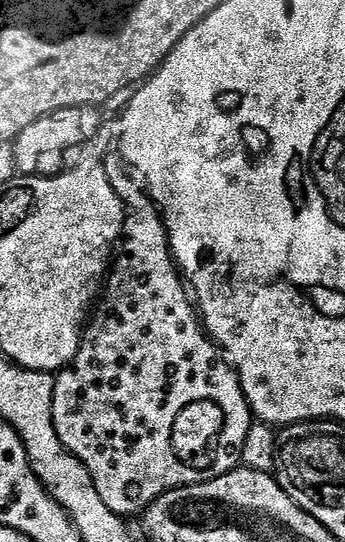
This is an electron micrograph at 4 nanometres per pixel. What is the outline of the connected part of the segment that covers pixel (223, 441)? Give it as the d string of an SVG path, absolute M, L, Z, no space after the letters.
M105 155L103 161L106 178L110 178L110 186L114 186L118 198L124 203L126 215L122 234L116 241L114 255L110 261L110 271L107 273L106 283L103 285L98 303L95 305L90 319L82 329L78 350L74 354L72 363L67 368L61 368L59 372L55 373L52 417L54 418L54 430L58 430L58 438L62 442L62 446L66 446L66 450L70 450L70 454L74 454L82 462L82 466L90 474L102 502L106 502L106 506L110 506L114 515L129 518L128 516L134 515L135 512L136 515L143 513L148 505L170 490L210 482L214 478L222 478L222 474L232 472L237 468L241 463L243 443L246 442L247 432L253 426L254 417L252 407L248 405L248 400L244 397L236 369L228 363L224 353L213 342L212 337L204 331L204 325L198 315L193 297L186 287L186 281L172 258L172 251L168 245L168 231L160 209L152 203L152 198L147 191L137 181L137 185L132 181L133 173L129 171L119 155Z

